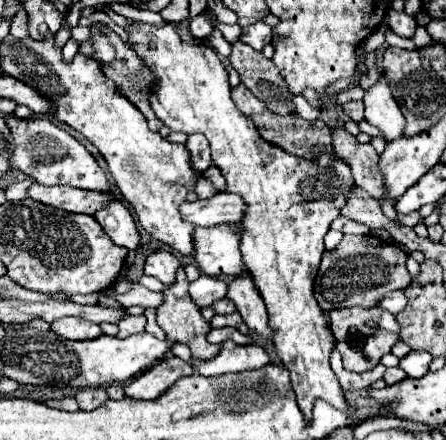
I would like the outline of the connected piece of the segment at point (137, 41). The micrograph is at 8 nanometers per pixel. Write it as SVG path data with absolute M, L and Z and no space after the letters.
M134 22L134 26L128 30L128 44L156 76L154 88L152 88L154 92L150 94L152 110L170 128L170 132L204 134L212 148L212 164L226 178L228 192L240 194L246 204L246 212L238 222L242 260L266 304L268 326L272 328L274 348L284 368L290 372L292 390L296 394L298 406L306 422L312 420L314 400L318 398L326 400L328 404L334 404L334 408L342 412L348 412L350 408L344 398L344 390L340 388L338 378L330 368L330 354L336 342L326 322L326 316L314 298L314 278L320 266L320 258L326 250L324 234L328 232L330 222L340 214L340 208L346 202L346 194L350 194L350 188L354 184L350 176L350 168L336 154L330 154L330 156L322 154L318 160L302 160L300 156L288 154L282 148L274 148L270 142L262 140L252 120L236 108L230 96L228 72L220 62L218 54L206 44L184 42L176 32L174 24L168 22L164 26L152 26L152 24Z

